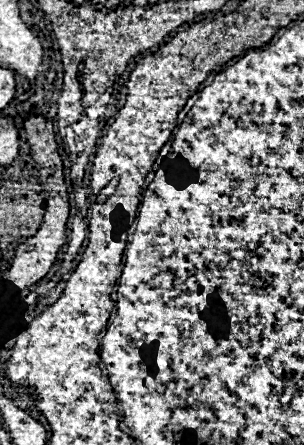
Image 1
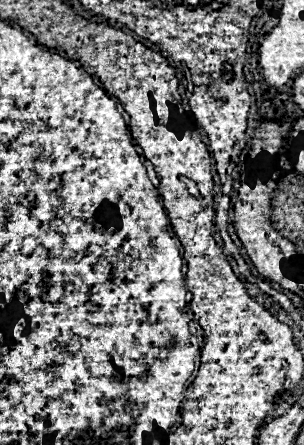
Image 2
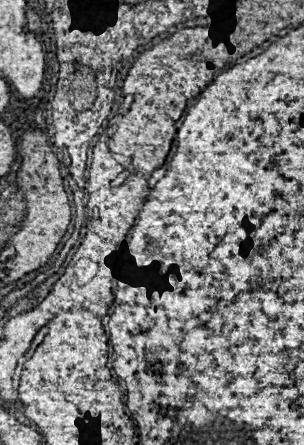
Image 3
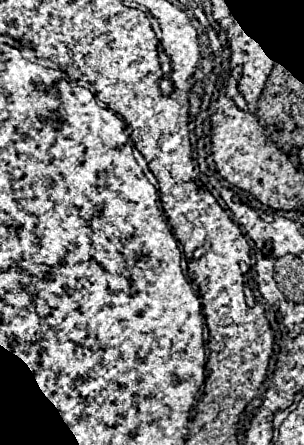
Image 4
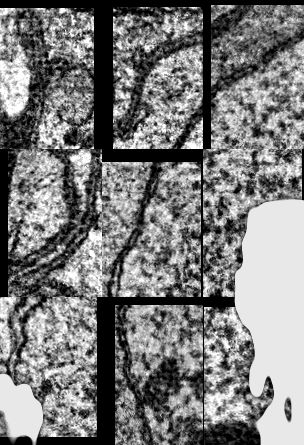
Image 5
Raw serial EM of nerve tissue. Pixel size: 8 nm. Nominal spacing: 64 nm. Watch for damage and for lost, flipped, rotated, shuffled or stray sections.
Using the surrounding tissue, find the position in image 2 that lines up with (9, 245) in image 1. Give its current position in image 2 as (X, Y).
(294, 245)

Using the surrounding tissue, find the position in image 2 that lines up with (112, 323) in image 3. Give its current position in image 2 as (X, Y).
(191, 326)

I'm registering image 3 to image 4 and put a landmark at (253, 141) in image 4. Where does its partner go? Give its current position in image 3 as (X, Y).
(26, 214)

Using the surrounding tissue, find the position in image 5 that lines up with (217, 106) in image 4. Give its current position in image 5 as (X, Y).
(28, 262)

